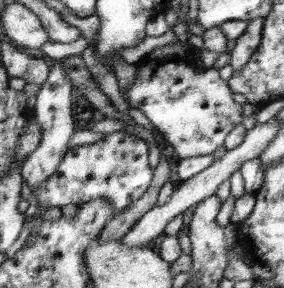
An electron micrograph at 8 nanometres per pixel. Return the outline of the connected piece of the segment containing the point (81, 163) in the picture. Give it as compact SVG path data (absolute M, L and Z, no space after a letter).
M120 131L101 135L97 143L68 150L55 174L47 182L32 189L32 194L38 207L61 209L70 204L79 207L92 199L106 199L119 212L139 201L150 187L150 181L152 167L148 167L146 141Z

